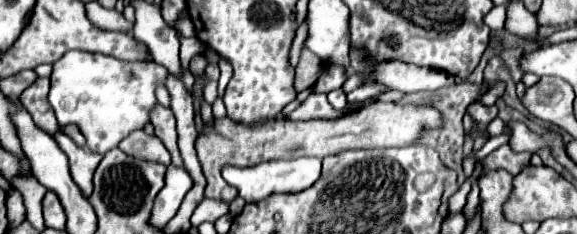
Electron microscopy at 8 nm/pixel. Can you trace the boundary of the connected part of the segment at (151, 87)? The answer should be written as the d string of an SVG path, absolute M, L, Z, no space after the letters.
M69 50L53 62L49 104L61 126L77 124L87 138L87 148L105 154L133 130L143 130L151 122L151 112L159 104L155 90L165 86L171 72L157 62L125 62L105 54Z

